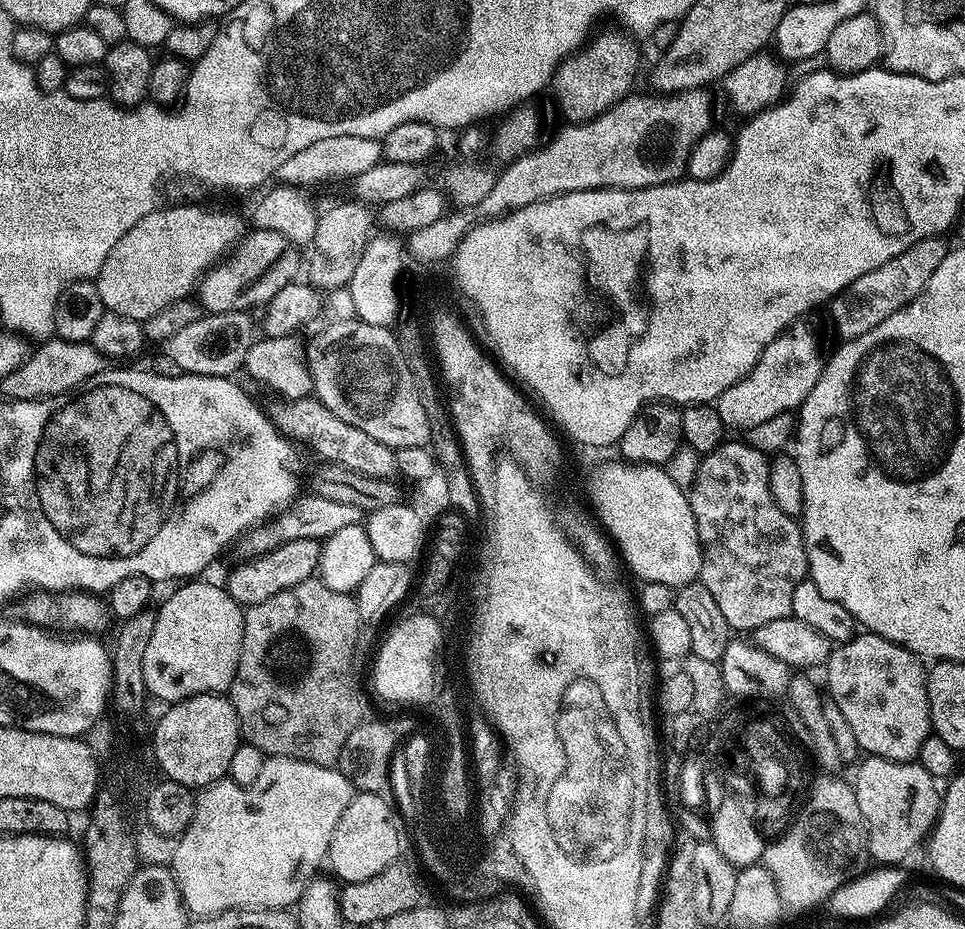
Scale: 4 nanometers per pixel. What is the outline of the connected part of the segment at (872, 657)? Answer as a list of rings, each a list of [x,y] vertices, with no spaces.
[[[864,630],[833,647],[826,671],[827,695],[850,722],[861,753],[901,762],[919,757],[922,742],[932,732],[926,664],[921,657]]]

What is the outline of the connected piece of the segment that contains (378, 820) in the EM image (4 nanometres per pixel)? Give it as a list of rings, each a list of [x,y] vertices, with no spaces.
[[[365,792],[353,795],[346,810],[342,810],[342,818],[338,818],[338,826],[334,826],[326,857],[337,881],[344,880],[345,885],[366,882],[397,863],[396,855],[402,852],[402,830],[396,825],[395,815],[393,805],[383,796]]]

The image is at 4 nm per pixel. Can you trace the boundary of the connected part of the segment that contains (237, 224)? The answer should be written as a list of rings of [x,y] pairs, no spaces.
[[[176,204],[173,208],[161,206],[146,214],[142,222],[130,226],[110,250],[102,270],[94,278],[105,309],[122,314],[131,320],[146,321],[160,310],[166,310],[179,300],[189,299],[199,289],[201,280],[221,263],[244,240],[244,220],[236,212],[224,208],[203,208],[200,204]]]

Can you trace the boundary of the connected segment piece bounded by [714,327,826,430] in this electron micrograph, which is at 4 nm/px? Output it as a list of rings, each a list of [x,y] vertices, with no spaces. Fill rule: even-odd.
[[[799,328],[791,334],[776,338],[766,348],[762,358],[758,358],[752,373],[743,376],[714,402],[718,418],[722,418],[725,429],[747,430],[774,418],[774,414],[796,412],[810,390],[814,390],[814,382],[818,382],[826,360],[823,355],[820,357],[820,344],[816,341],[815,334]]]

